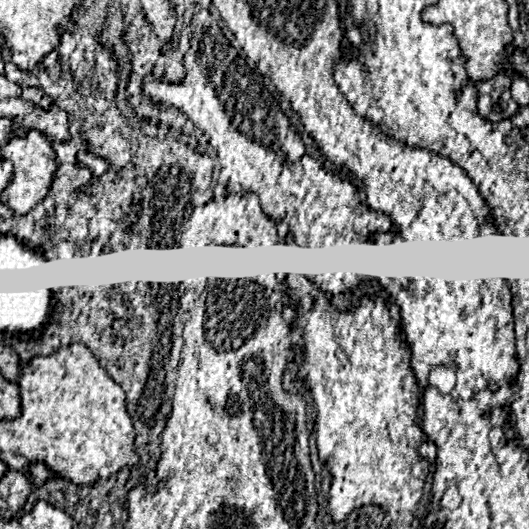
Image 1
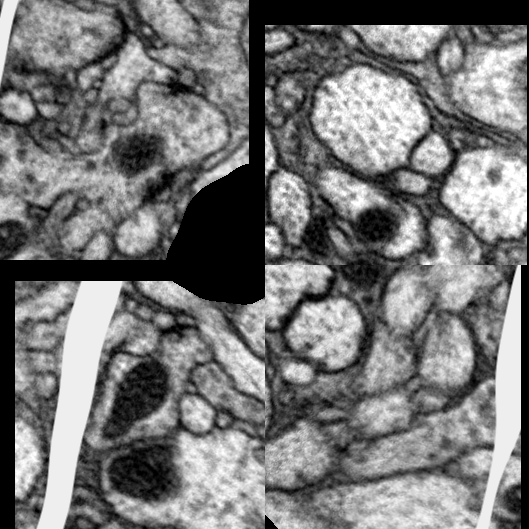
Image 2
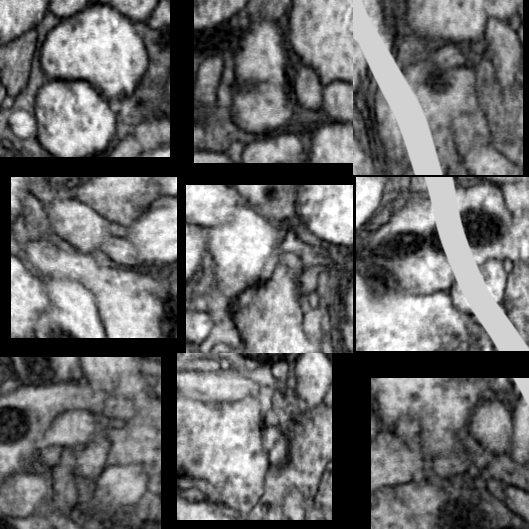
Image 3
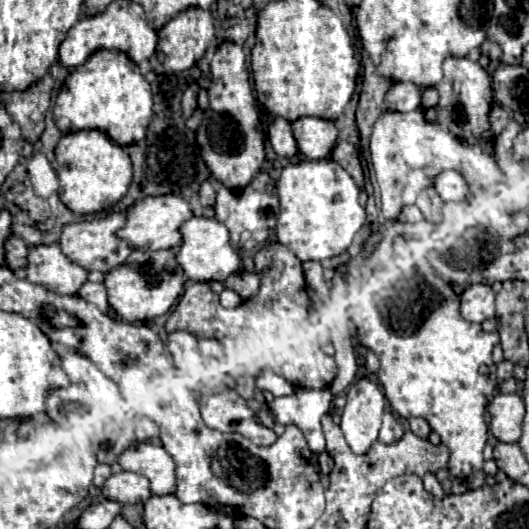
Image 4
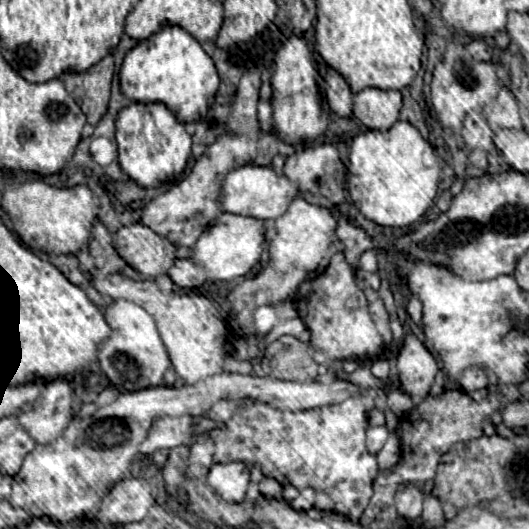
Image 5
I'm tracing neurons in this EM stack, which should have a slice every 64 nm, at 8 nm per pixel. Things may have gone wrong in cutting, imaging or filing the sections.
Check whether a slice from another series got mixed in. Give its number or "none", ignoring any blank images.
1

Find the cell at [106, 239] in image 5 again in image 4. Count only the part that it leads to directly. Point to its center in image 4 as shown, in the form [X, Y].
[16, 250]

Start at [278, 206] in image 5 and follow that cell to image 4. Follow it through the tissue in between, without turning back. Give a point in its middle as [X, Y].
[154, 224]

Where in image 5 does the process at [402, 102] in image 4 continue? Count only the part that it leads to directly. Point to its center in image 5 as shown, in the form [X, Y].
[479, 49]

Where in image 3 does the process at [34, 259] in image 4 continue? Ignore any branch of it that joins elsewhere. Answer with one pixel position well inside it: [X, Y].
[76, 221]

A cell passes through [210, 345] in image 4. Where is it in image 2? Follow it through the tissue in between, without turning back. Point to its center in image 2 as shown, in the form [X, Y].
[31, 80]

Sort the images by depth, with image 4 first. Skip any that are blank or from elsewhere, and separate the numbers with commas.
4, 2, 3, 5

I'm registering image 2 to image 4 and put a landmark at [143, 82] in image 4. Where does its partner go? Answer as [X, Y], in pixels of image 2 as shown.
[297, 262]

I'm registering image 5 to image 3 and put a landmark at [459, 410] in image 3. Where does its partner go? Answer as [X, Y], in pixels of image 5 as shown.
[520, 364]

